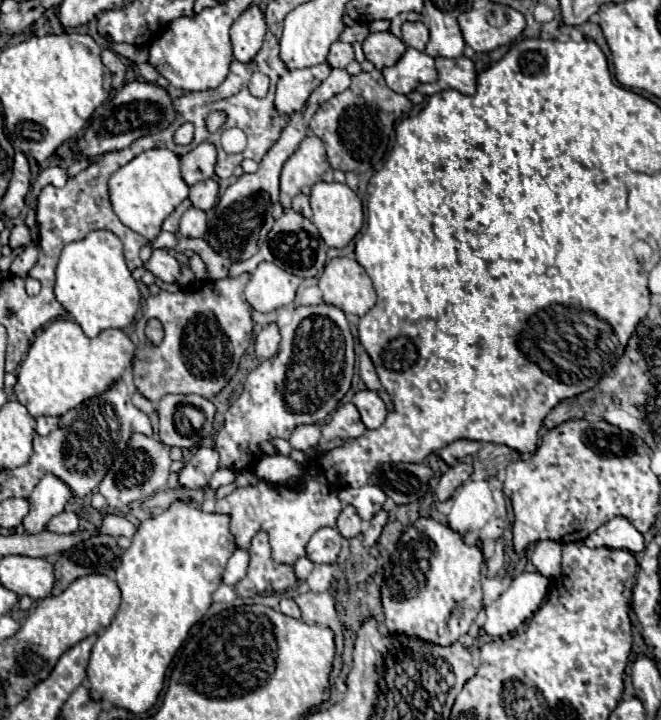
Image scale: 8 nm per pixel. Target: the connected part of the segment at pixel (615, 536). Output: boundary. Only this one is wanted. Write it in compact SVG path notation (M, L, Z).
M624 517L610 519L608 523L600 525L588 539L584 539L588 547L610 547L610 549L628 549L632 553L644 551L644 537L642 533L628 523Z

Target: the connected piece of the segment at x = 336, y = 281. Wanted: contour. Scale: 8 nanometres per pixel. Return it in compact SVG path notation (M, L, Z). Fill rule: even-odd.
M334 257L328 261L318 281L324 301L340 307L344 313L362 317L376 303L376 293L370 277L356 259Z

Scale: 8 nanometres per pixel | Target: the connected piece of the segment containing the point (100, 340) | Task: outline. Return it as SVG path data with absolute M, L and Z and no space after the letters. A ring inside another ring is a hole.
M70 319L52 321L36 335L26 359L20 363L14 395L32 417L60 417L88 397L106 391L120 377L124 367L134 361L134 353L136 345L120 329L108 329L90 339L80 325Z

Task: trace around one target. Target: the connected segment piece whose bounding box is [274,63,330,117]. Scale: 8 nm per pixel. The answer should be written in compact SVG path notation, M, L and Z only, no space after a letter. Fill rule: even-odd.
M328 63L308 67L308 69L296 69L286 71L278 85L276 85L276 99L274 107L282 117L288 117L304 107L310 93L330 75Z

